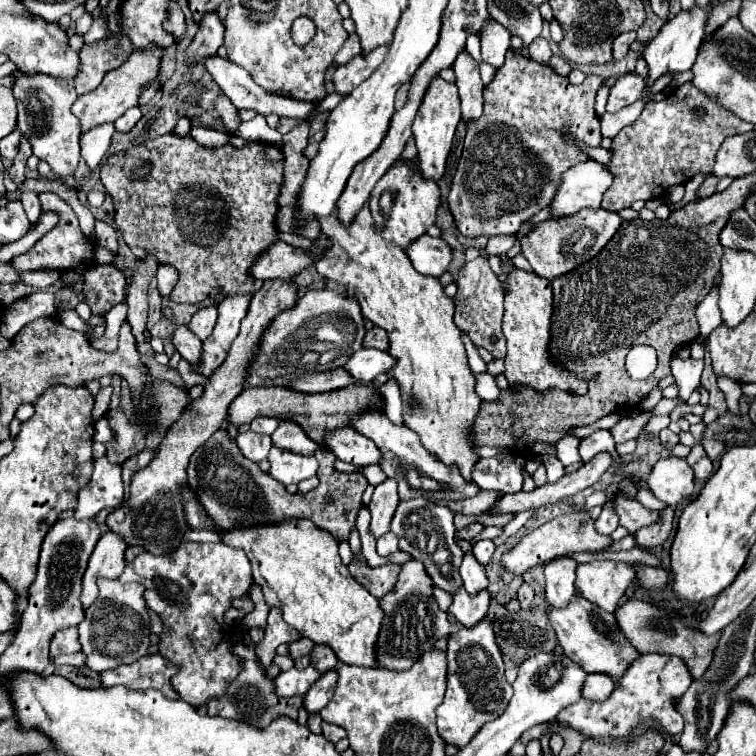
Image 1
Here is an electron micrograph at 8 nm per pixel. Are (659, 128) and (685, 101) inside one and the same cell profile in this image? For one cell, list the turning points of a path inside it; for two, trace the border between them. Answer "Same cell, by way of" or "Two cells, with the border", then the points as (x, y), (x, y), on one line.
Same cell, by way of (676, 117)

